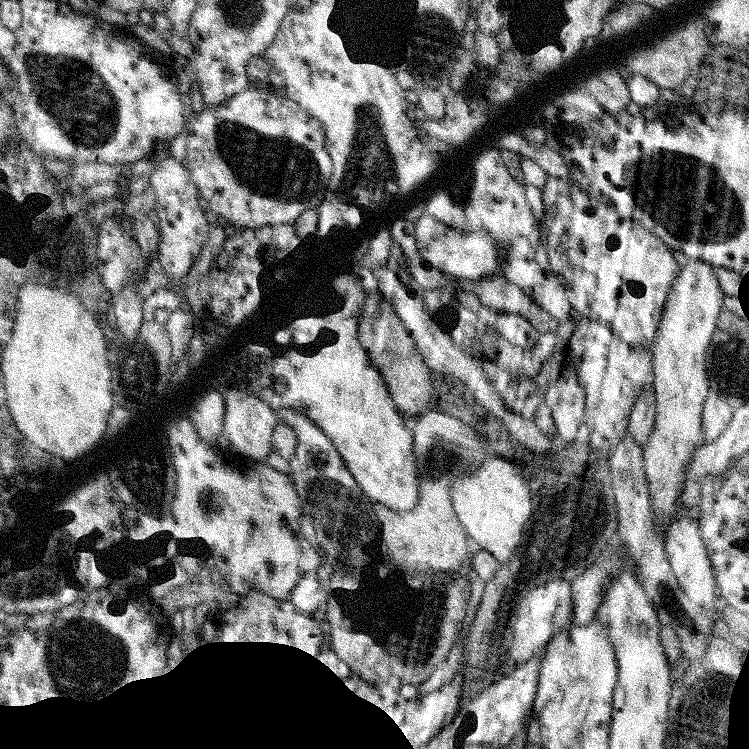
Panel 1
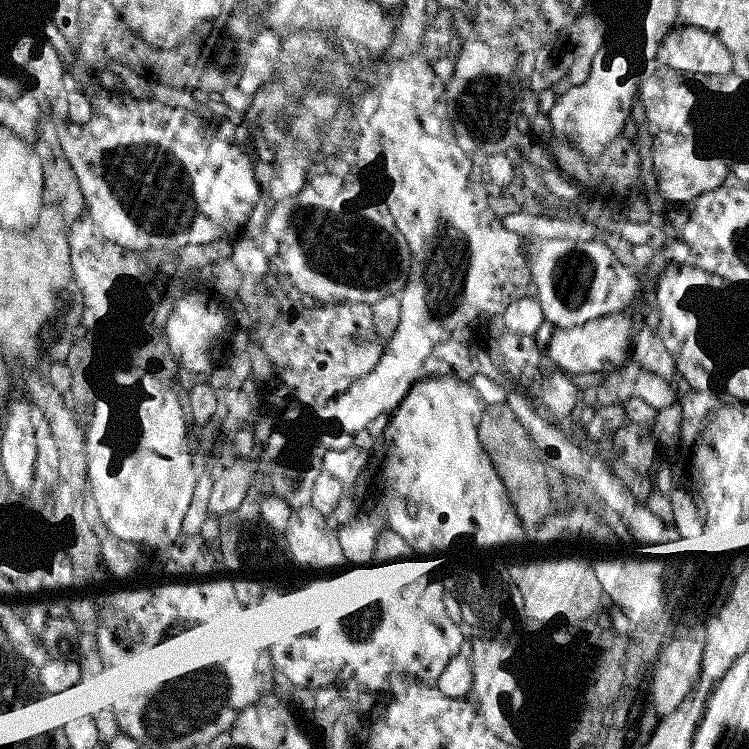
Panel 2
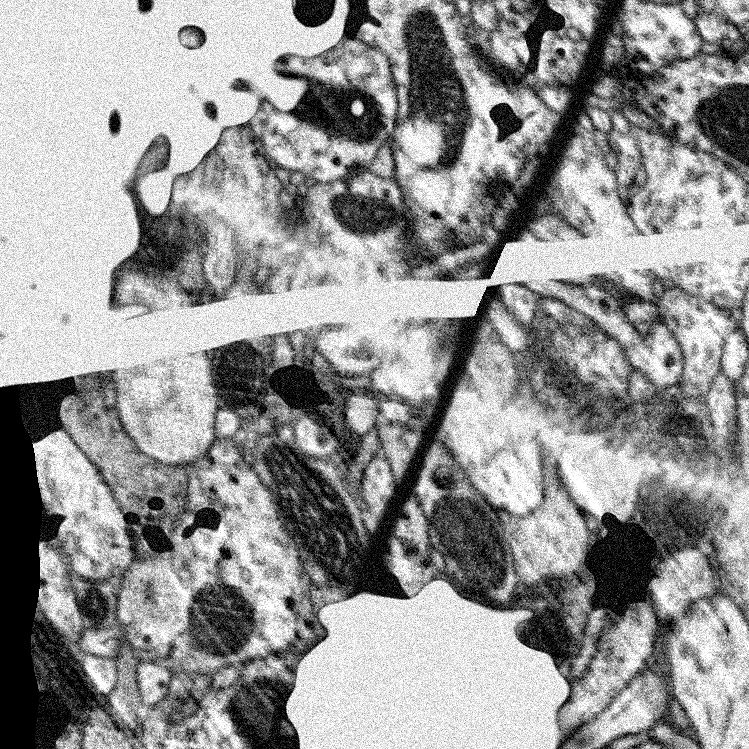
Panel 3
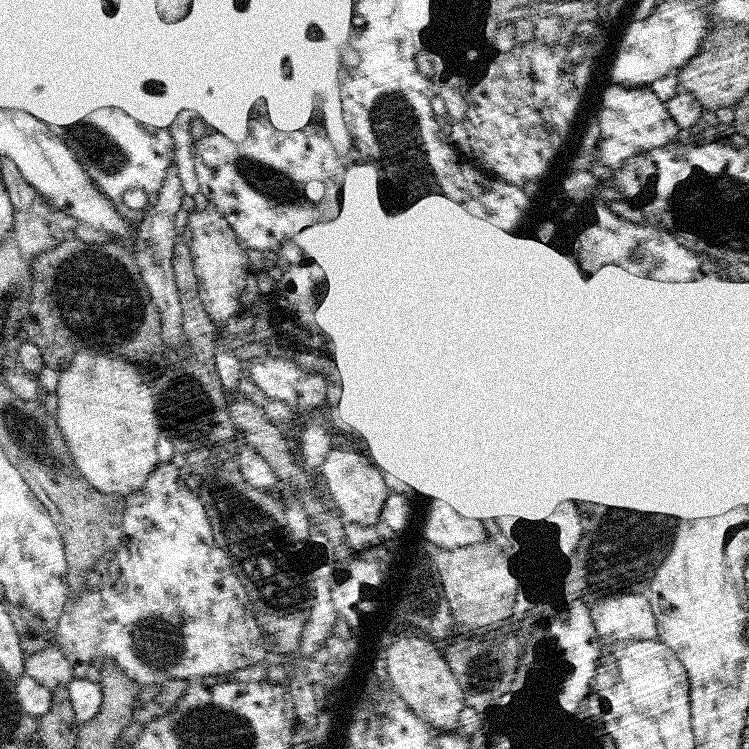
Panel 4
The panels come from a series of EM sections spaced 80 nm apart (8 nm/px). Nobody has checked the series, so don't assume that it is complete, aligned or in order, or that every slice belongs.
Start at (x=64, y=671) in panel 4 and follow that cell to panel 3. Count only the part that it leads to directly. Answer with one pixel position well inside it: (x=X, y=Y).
(x=102, y=643)

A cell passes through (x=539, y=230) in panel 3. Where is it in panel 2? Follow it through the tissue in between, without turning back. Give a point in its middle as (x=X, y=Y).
(x=619, y=387)

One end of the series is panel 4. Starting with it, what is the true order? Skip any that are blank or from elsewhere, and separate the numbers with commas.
4, 3, 1, 2

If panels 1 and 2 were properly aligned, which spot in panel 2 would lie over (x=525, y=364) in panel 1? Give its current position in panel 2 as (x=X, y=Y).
(x=642, y=449)

